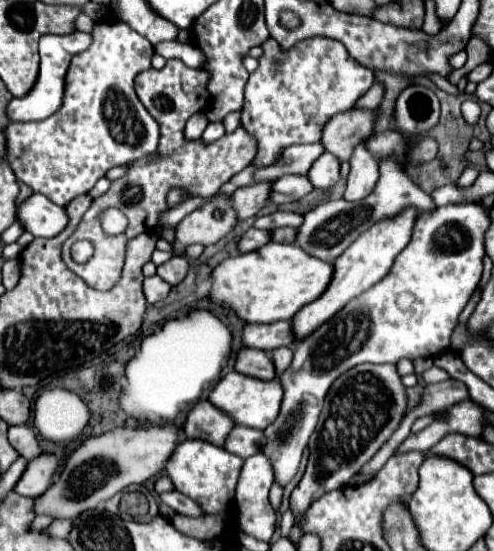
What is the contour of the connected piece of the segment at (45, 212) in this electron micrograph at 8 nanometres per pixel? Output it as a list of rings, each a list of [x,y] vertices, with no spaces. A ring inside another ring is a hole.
[[[41,193],[29,195],[17,207],[17,219],[33,237],[55,237],[67,223],[65,209],[55,205]]]

